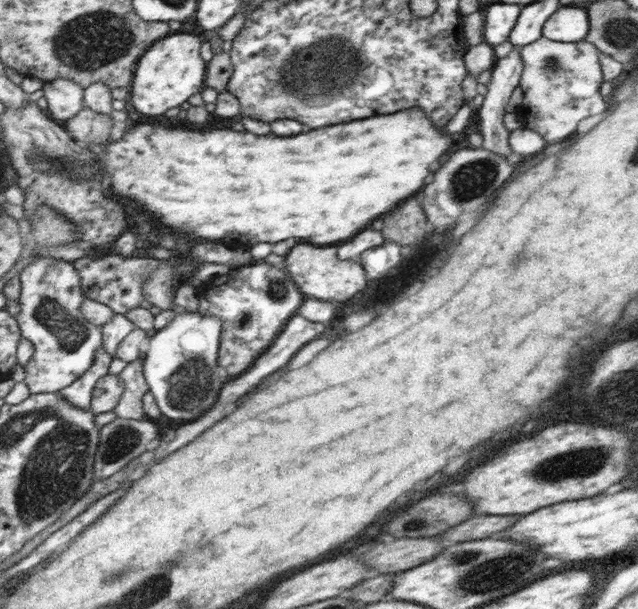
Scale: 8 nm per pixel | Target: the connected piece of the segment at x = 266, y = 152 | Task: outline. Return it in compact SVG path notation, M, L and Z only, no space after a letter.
M413 108L413 110L401 110L397 114L383 114L383 116L373 116L373 118L363 118L361 122L345 122L341 126L325 126L319 130L311 130L307 134L297 134L297 136L289 136L289 138L277 138L277 136L255 136L249 132L233 132L233 130L189 130L189 128L167 128L161 126L157 128L157 124L139 124L135 128L129 130L129 134L125 132L117 142L107 146L107 152L103 156L103 160L99 160L99 164L103 166L105 172L109 172L109 190L113 190L113 194L127 198L131 202L135 202L137 206L141 206L141 210L145 208L149 212L149 216L153 216L153 220L157 222L157 227L163 227L170 230L176 236L185 234L203 241L203 238L209 238L209 242L229 242L229 247L255 246L257 242L279 242L285 238L301 238L305 242L311 244L333 244L337 240L347 240L351 236L355 236L359 230L363 230L367 226L367 222L375 220L381 214L391 212L399 202L403 202L405 198L413 196L415 190L419 190L425 182L425 178L429 176L429 166L435 162L441 162L441 158L445 156L443 152L447 152L453 146L453 138L443 134L439 128L435 128L425 112L421 108Z

